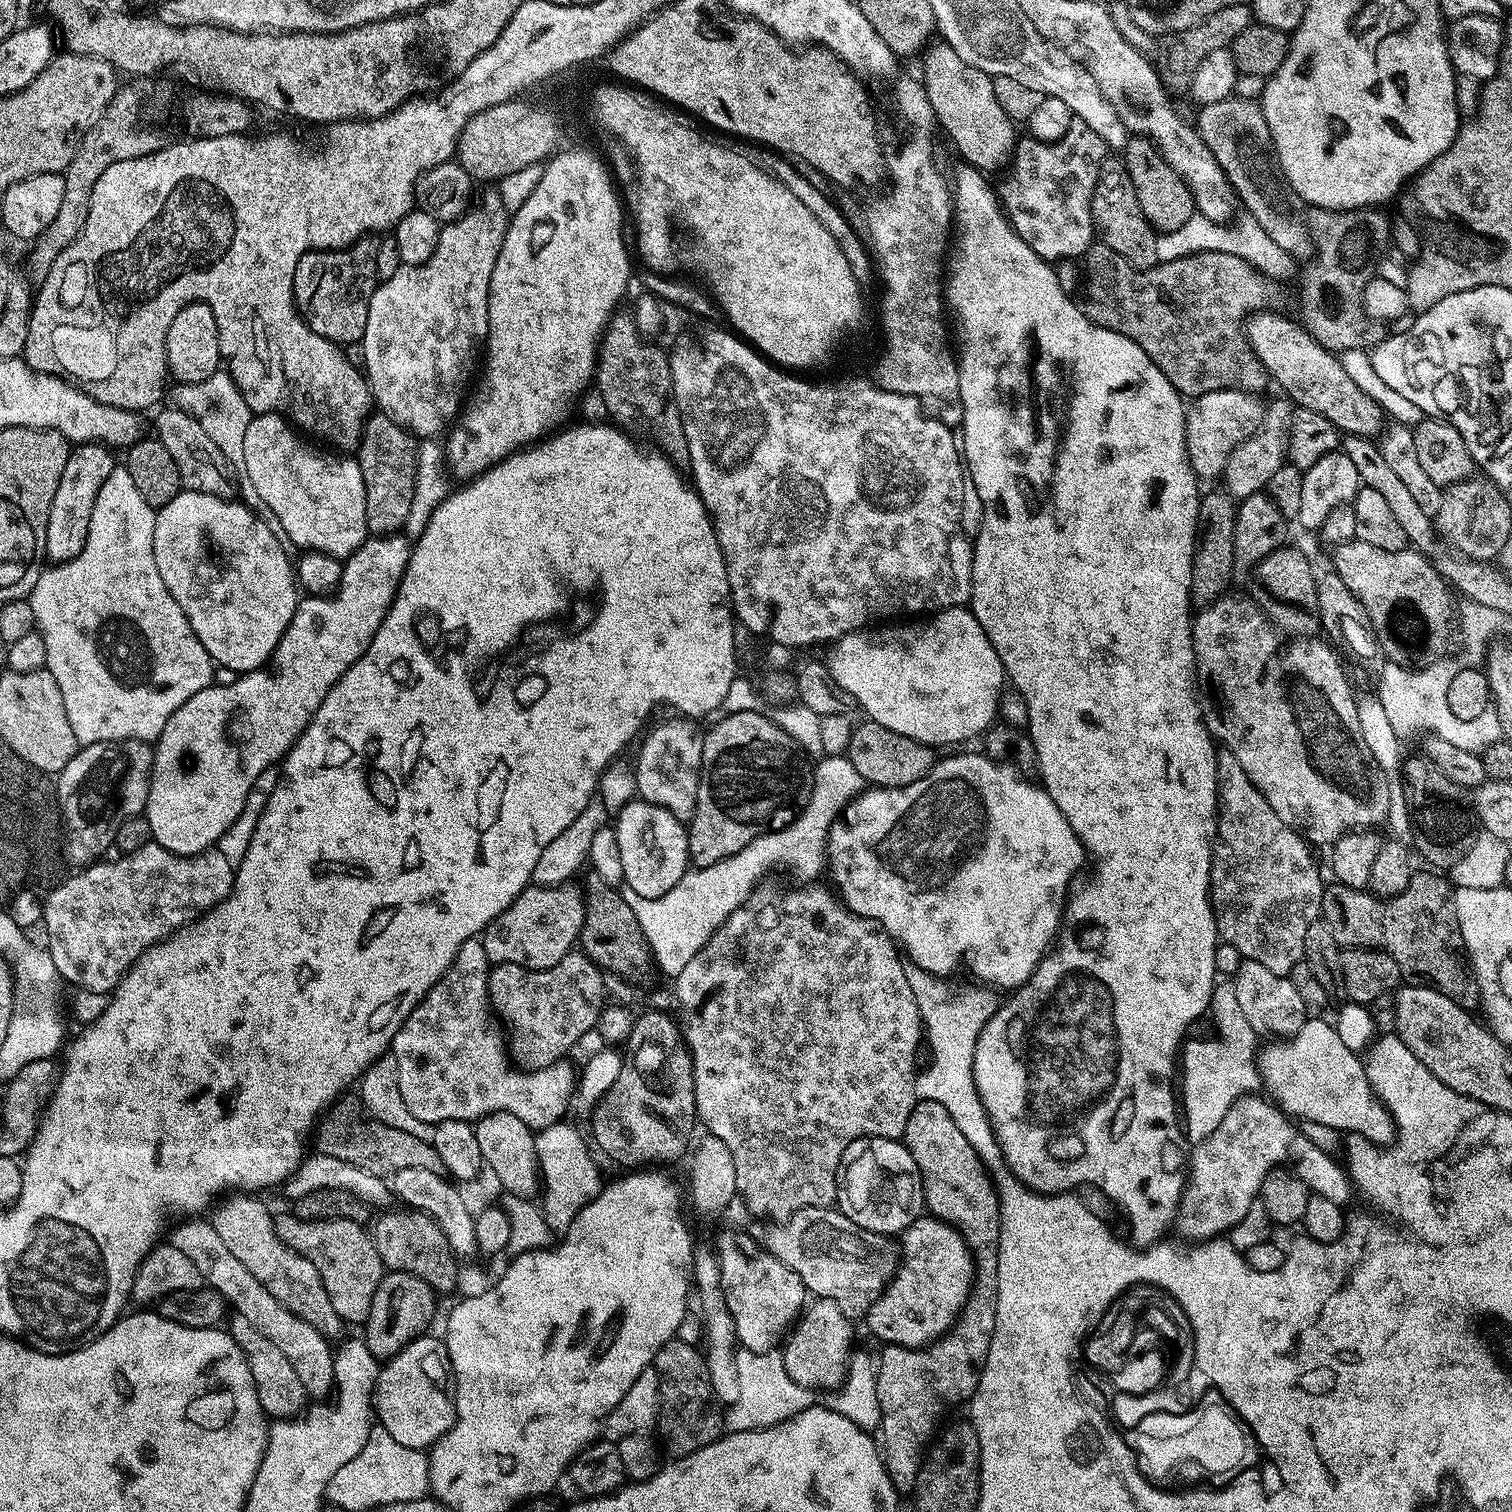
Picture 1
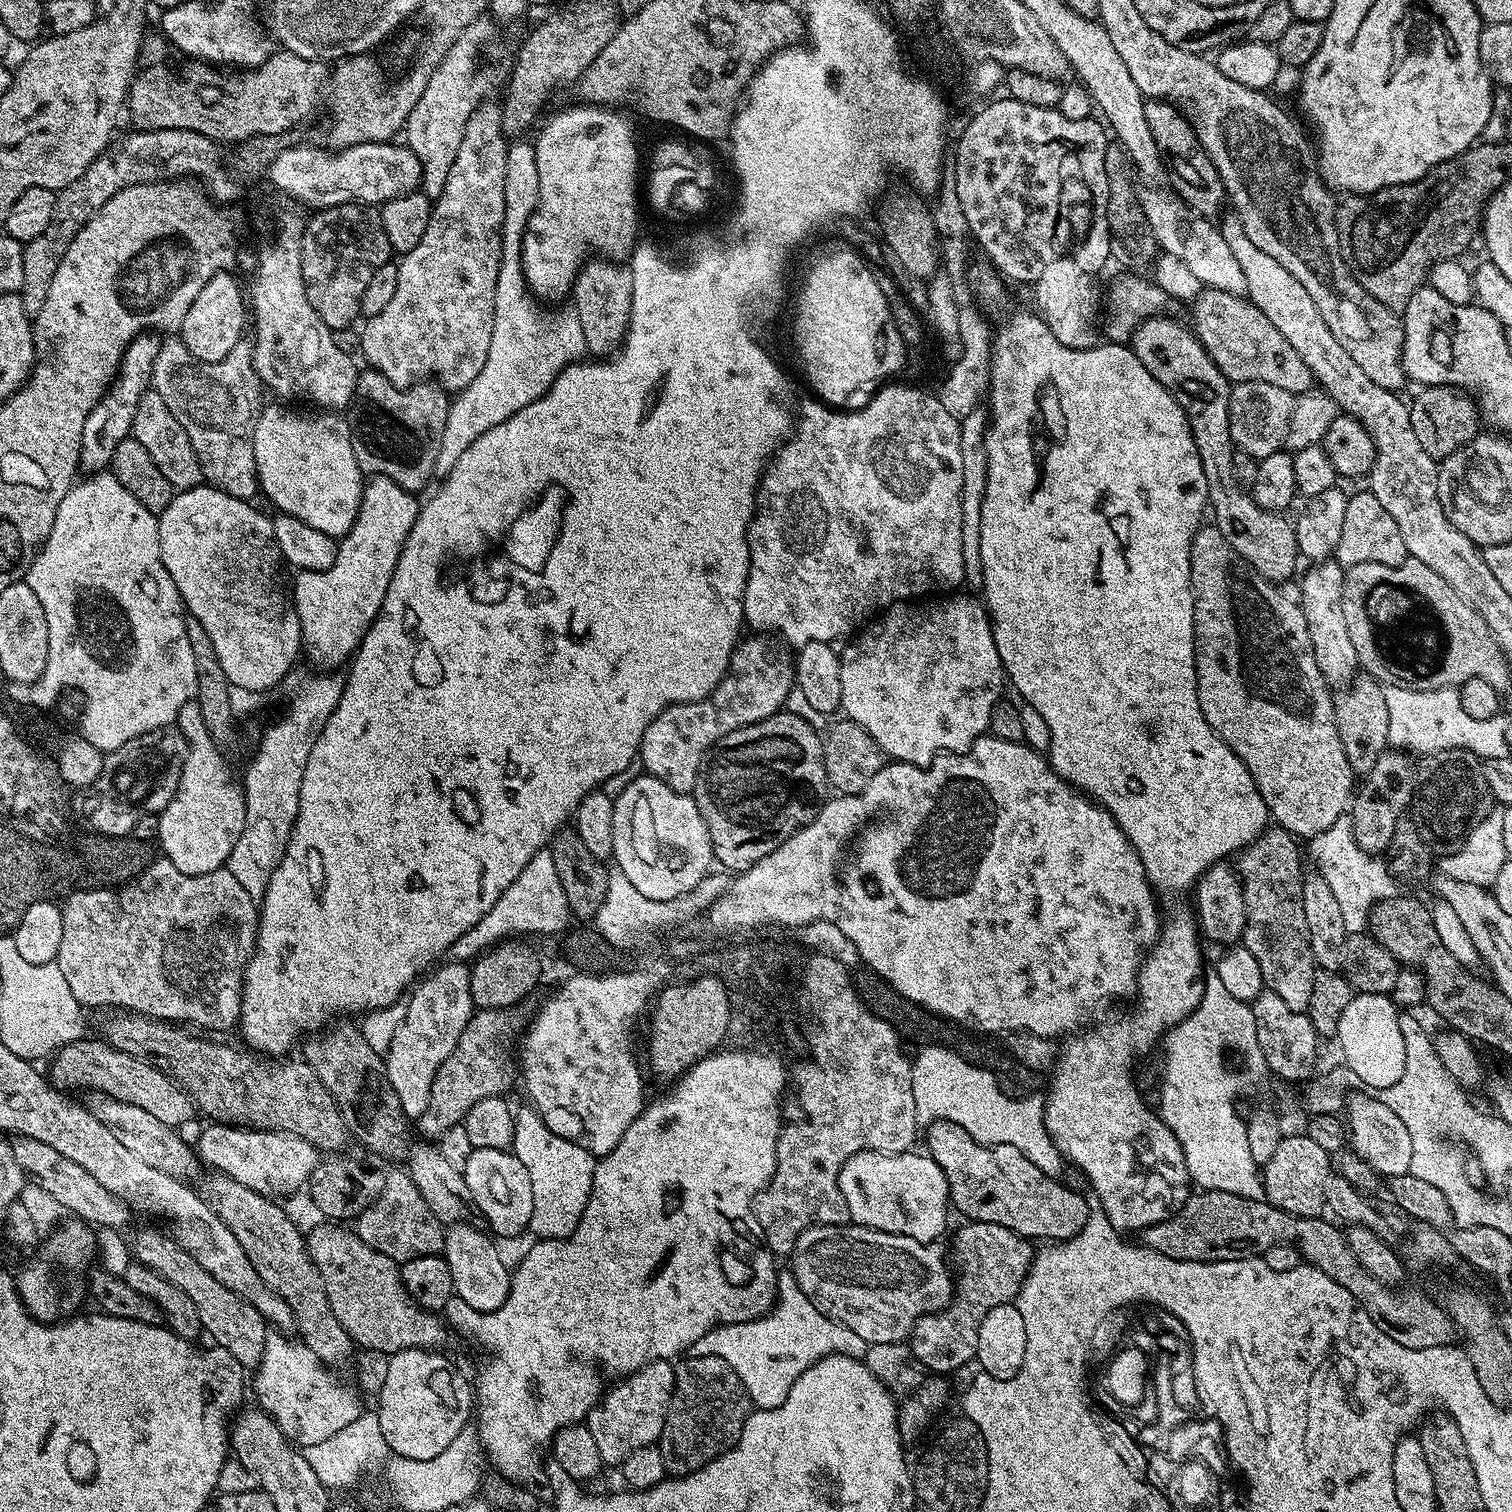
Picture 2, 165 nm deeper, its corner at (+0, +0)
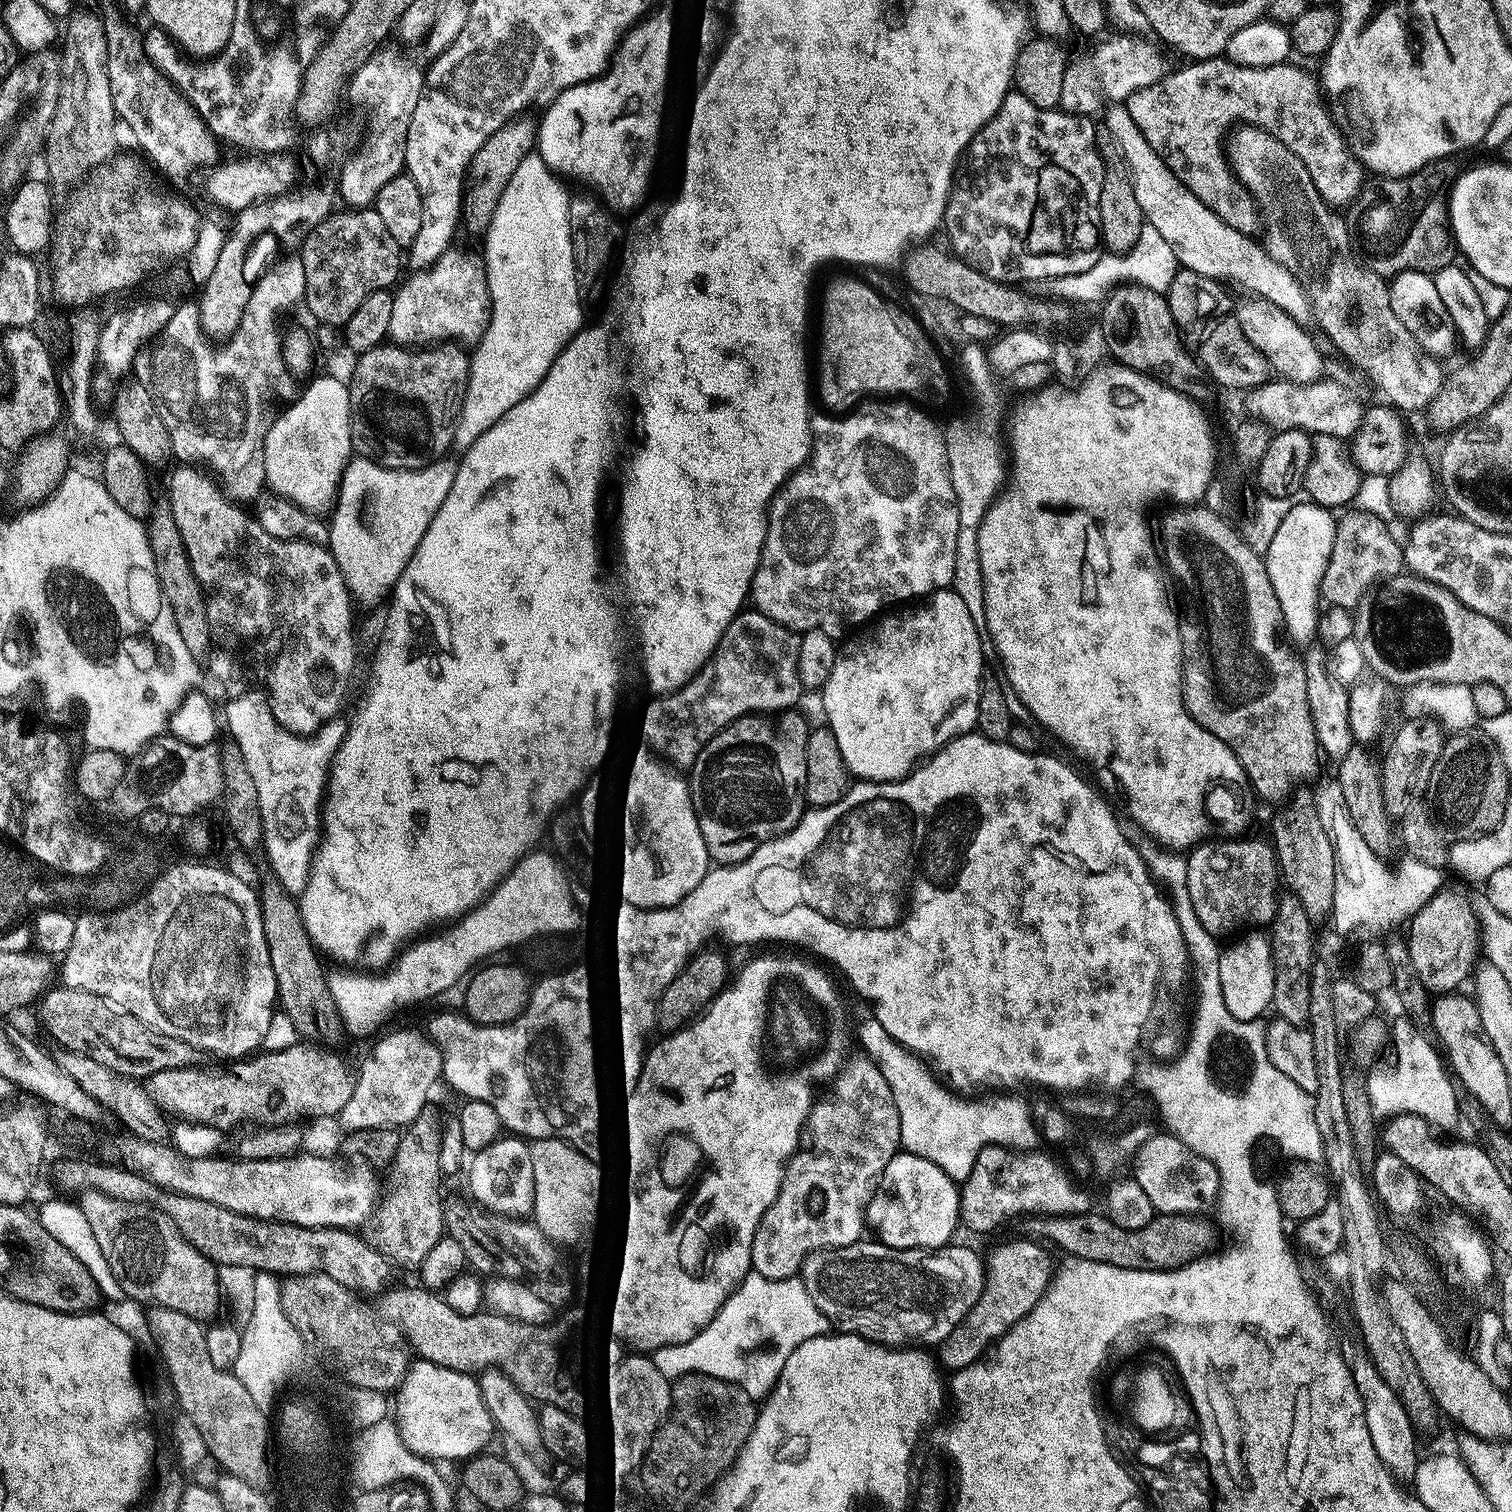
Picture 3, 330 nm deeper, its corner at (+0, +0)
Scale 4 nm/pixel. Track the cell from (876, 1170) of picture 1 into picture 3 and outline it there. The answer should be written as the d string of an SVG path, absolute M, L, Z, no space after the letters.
M901 1150L894 1158L890 1158L890 1166L886 1166L880 1185L876 1187L876 1194L868 1204L866 1220L871 1231L873 1228L877 1232L875 1235L879 1243L891 1248L943 1248L955 1237L952 1235L956 1232L956 1223L959 1225L962 1220L961 1193L957 1181L948 1176L946 1170L922 1156L915 1156L913 1152Z

